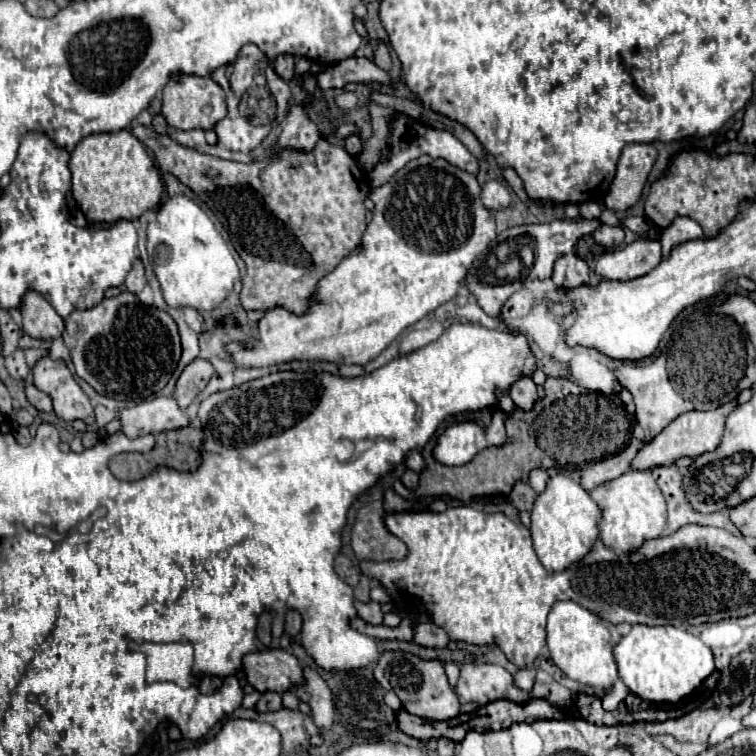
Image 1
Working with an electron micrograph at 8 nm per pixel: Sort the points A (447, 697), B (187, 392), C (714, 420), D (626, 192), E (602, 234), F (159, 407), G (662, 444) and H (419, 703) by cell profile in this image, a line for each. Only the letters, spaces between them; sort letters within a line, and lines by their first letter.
A H
B
C G
D
E
F

